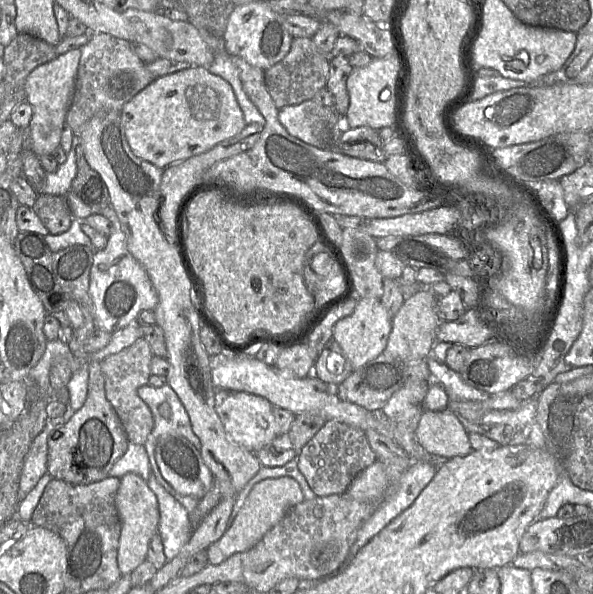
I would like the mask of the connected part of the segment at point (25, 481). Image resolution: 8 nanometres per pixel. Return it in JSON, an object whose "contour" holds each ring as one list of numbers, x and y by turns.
{"contour":[[44,427,30,445,20,477,18,503,25,498,47,472,47,435,49,432,51,432,51,428]]}

